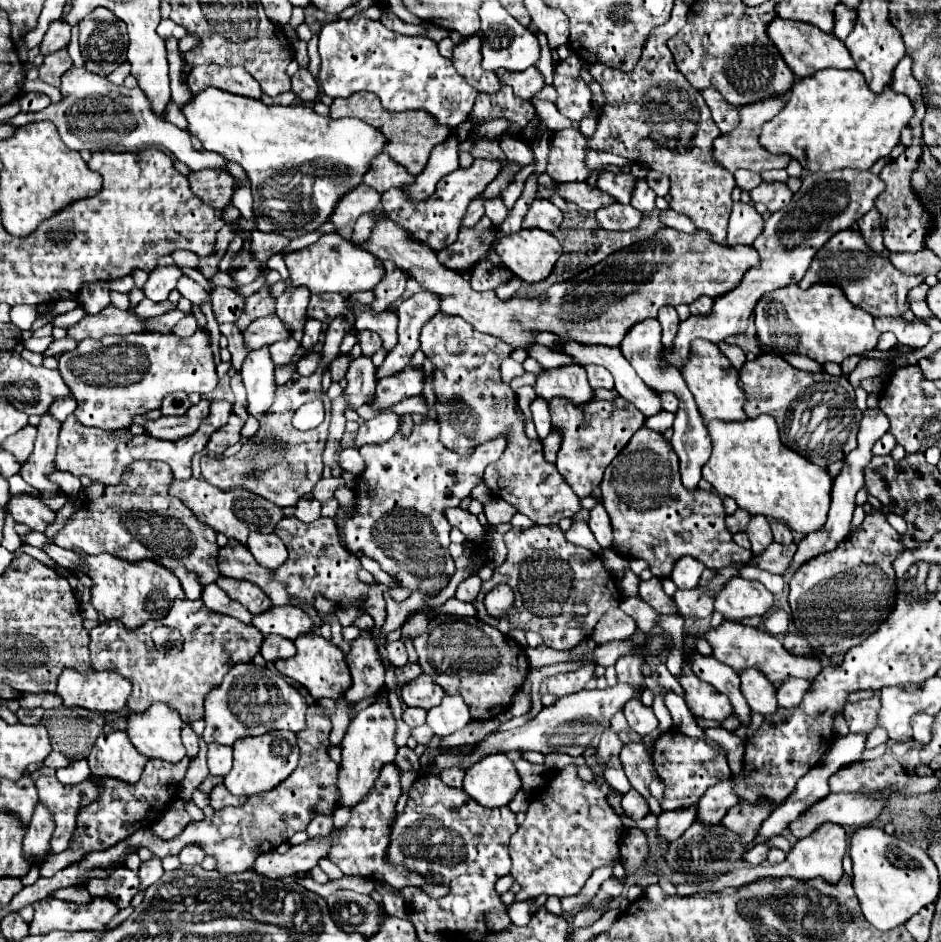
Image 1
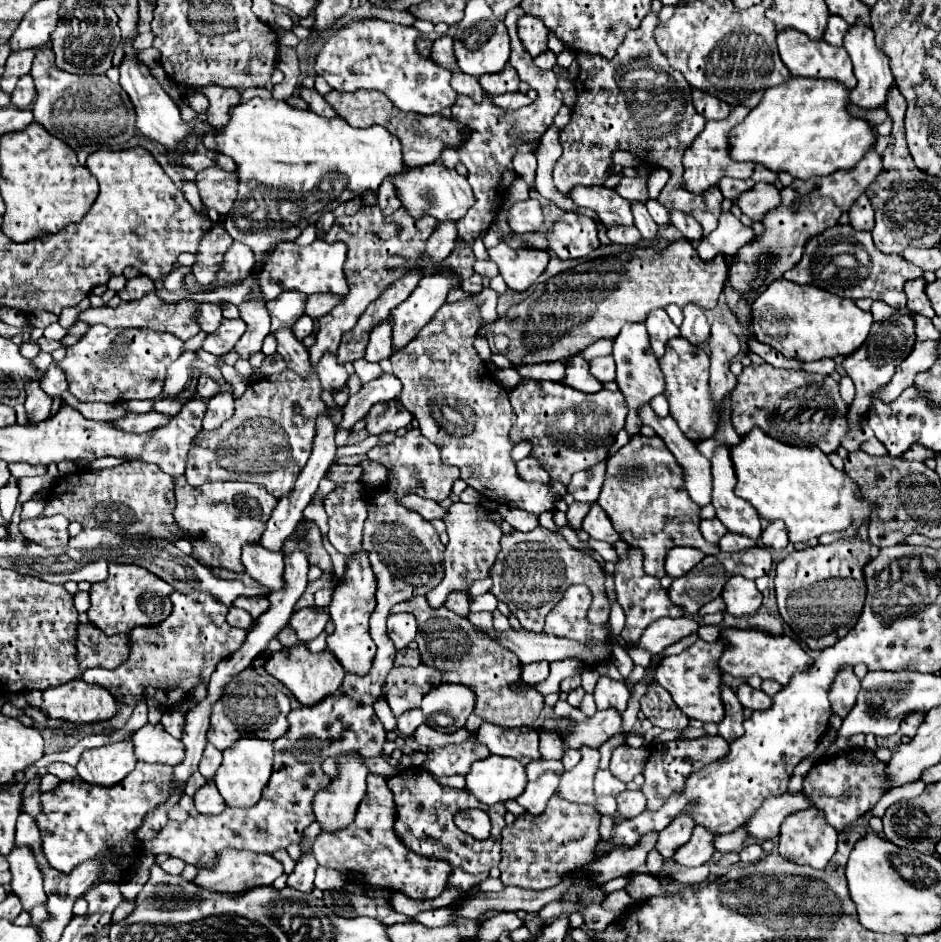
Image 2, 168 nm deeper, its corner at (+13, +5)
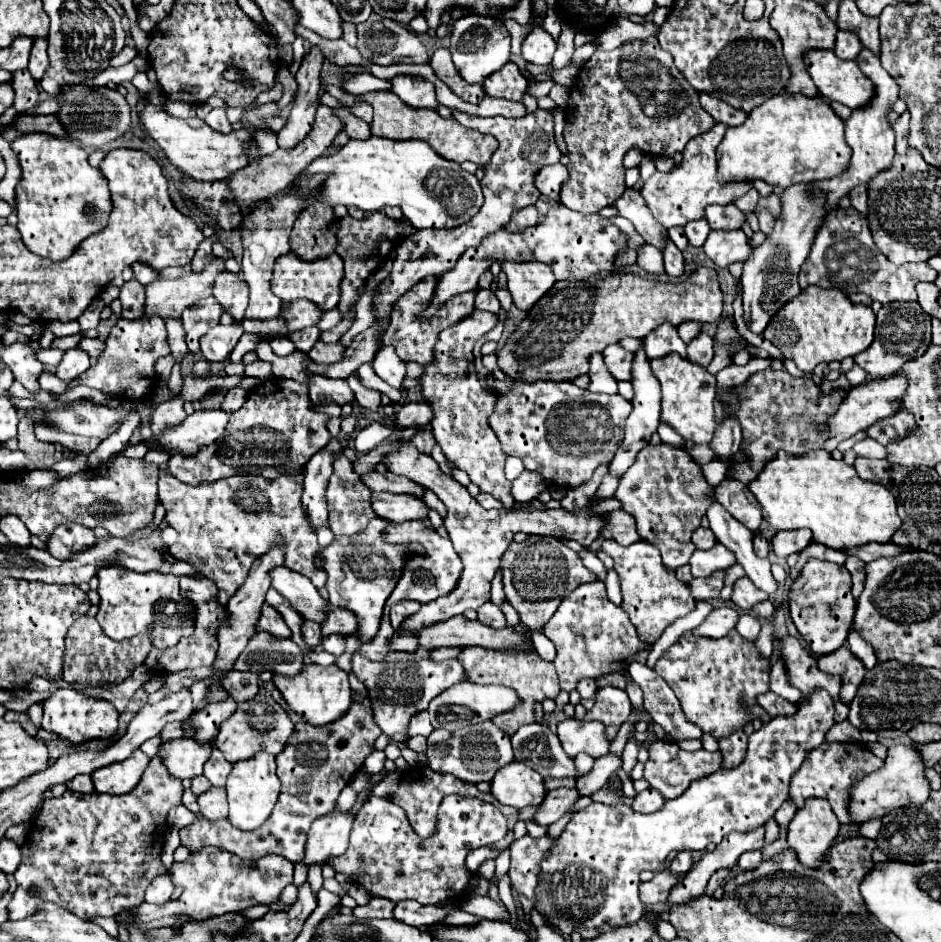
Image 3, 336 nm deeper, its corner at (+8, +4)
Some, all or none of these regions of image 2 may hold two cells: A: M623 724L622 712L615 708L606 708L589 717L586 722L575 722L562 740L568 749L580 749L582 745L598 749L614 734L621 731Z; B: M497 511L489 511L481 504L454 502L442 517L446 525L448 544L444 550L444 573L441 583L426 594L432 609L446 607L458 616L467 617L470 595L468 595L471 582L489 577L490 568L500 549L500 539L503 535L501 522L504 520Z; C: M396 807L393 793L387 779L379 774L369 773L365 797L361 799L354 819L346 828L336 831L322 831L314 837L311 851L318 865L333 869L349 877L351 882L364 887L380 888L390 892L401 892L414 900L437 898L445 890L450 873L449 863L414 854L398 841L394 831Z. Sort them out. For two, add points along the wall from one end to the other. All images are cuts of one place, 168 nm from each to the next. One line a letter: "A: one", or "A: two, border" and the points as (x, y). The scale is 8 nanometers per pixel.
A: one
B: two, border (467, 591), (460, 589), (452, 591), (445, 598), (444, 606)
C: one

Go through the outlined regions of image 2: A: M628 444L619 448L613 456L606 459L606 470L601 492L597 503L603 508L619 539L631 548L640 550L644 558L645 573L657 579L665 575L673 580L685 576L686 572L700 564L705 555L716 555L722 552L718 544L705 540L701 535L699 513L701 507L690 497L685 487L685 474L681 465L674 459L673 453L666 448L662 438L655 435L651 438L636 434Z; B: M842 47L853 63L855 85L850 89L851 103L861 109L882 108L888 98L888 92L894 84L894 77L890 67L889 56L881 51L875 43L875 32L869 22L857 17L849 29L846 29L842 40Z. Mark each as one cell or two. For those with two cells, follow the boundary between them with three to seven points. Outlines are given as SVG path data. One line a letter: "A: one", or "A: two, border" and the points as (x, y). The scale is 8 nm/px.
A: two, border (705, 554), (689, 546), (673, 547), (664, 557), (663, 568), (666, 574)
B: one

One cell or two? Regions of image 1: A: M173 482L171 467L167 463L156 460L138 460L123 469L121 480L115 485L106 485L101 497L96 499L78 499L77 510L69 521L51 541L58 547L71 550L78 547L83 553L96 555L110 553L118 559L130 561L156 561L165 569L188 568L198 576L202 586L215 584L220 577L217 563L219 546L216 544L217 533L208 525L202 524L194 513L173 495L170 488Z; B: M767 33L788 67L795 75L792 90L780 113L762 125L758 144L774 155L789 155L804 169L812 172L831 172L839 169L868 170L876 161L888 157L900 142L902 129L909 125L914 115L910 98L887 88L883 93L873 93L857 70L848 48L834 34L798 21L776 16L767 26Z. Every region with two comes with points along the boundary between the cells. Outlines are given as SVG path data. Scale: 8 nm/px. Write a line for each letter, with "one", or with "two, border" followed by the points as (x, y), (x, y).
A: one
B: two, border (856, 70), (854, 68), (839, 69), (828, 67), (809, 76), (796, 79)

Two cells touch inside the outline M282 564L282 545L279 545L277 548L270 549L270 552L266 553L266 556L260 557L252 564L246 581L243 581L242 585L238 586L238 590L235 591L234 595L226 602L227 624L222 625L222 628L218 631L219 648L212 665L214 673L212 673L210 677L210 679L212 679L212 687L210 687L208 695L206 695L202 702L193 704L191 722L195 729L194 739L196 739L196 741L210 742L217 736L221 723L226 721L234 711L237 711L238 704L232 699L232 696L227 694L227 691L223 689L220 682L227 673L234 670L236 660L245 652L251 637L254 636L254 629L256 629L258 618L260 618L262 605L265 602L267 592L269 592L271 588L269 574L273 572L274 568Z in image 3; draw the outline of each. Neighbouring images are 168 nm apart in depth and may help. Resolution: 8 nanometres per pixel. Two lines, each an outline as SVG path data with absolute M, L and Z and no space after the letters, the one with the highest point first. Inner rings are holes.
M282 545L277 548L270 549L266 556L262 556L252 564L252 568L249 569L246 581L242 582L242 585L238 586L238 590L234 592L234 595L230 597L226 602L227 624L222 625L222 628L218 631L218 644L219 648L214 658L212 669L214 673L210 679L212 679L212 687L208 691L208 695L198 704L193 704L193 713L204 709L204 706L213 702L224 701L229 694L220 685L222 679L224 679L227 673L234 670L234 664L236 660L241 657L241 654L245 652L246 646L249 644L250 639L254 636L254 629L258 618L260 618L260 611L265 597L269 589L271 588L270 572L273 572L274 568L283 564Z
M229 695L224 701L207 704L204 709L191 714L191 722L195 729L194 739L210 742L217 736L221 723L237 711L237 708L238 704Z

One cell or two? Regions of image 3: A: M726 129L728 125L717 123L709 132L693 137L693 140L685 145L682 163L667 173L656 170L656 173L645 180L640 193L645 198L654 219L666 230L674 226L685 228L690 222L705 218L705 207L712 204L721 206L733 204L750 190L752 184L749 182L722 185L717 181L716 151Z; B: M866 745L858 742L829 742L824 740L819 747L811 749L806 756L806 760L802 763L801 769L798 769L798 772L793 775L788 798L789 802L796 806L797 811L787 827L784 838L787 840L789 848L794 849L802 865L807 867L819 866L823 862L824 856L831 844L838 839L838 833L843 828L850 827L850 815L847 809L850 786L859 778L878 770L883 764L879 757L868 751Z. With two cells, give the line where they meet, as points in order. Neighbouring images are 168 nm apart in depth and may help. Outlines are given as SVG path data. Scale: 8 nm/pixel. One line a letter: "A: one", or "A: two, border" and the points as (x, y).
A: one
B: two, border (797, 809), (811, 796), (818, 796), (829, 805), (843, 827)

